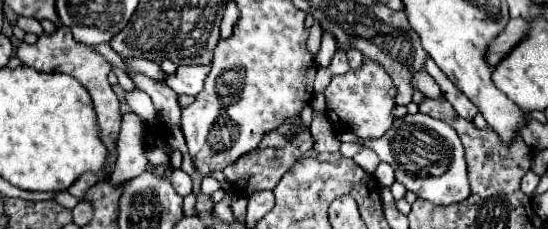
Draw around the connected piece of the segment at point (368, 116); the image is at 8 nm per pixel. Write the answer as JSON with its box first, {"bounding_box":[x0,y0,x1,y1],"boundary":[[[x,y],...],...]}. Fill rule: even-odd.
{"bounding_box":[325,58,395,138],"boundary":[[[365,58],[361,70],[349,70],[343,76],[333,76],[331,84],[325,88],[327,112],[339,120],[343,120],[343,130],[353,132],[359,138],[381,138],[393,124],[391,110],[395,106],[395,86],[385,70]]]}

